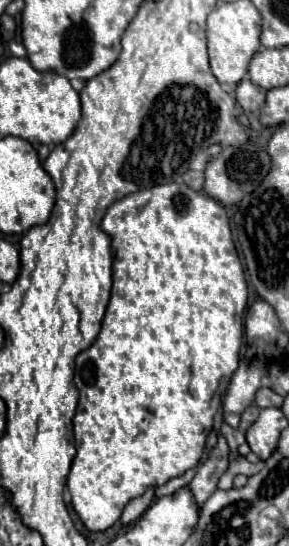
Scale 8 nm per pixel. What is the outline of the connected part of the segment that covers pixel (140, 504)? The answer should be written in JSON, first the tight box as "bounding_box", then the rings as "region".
{"bounding_box":[121,488,155,526],"region":[[[147,488],[145,494],[133,498],[133,500],[127,504],[127,508],[125,508],[123,516],[121,516],[121,522],[123,522],[125,526],[131,524],[131,522],[135,522],[135,520],[149,508],[149,504],[151,504],[153,500],[155,500],[155,488]]]}

